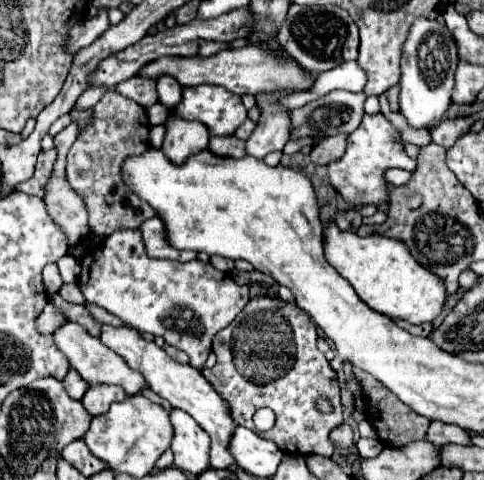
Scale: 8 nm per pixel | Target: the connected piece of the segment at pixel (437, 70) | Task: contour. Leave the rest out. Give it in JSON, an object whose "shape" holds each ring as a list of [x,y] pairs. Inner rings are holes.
{"shape":[[[417,19],[409,31],[409,37],[403,45],[401,57],[401,95],[399,95],[399,111],[407,119],[413,129],[431,129],[443,121],[453,91],[453,73],[457,69],[457,47],[455,41],[445,27],[445,23],[437,19]]]}

